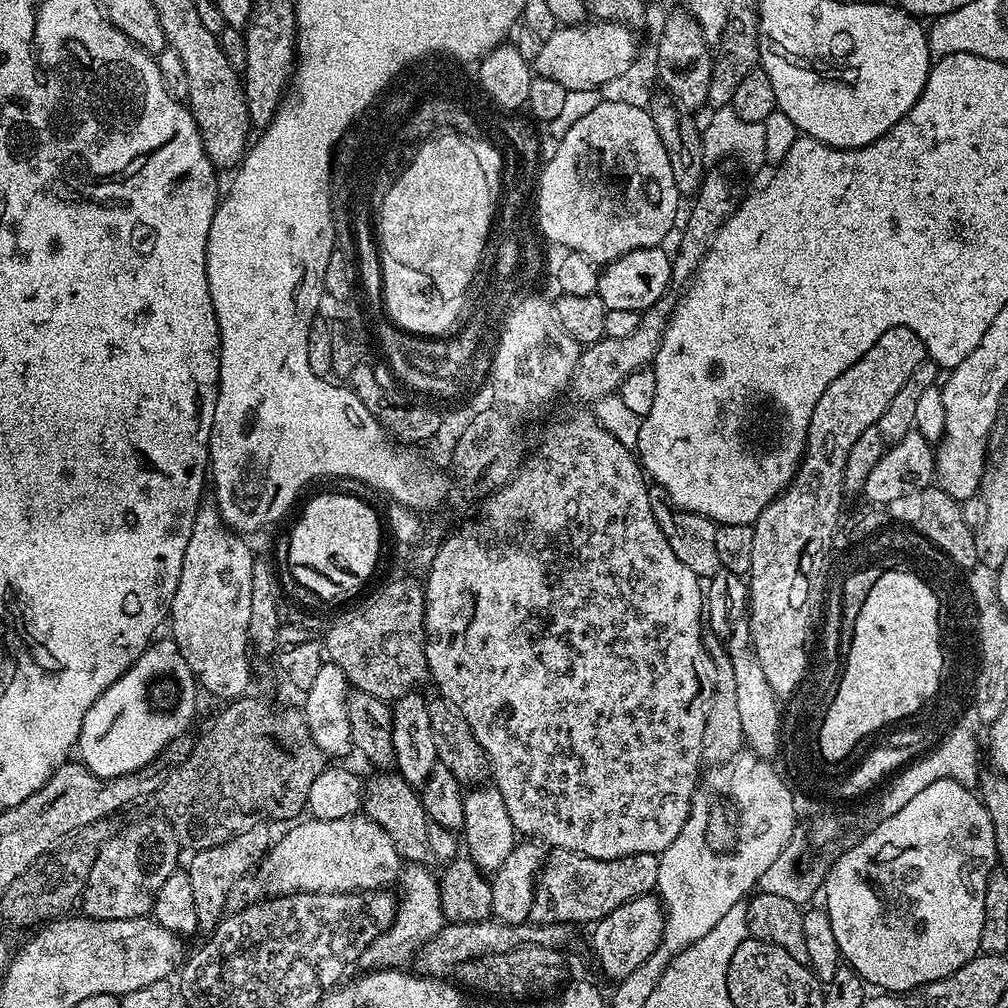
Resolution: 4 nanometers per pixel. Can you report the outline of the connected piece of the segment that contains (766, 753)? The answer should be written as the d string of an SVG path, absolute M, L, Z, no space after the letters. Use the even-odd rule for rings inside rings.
M742 622L732 631L726 641L730 663L734 668L735 692L738 693L739 717L742 718L743 743L757 756L772 758L780 748L780 732L782 733L782 704L766 682L766 674L762 674L762 666L758 666L758 658L752 649L752 639L747 623Z

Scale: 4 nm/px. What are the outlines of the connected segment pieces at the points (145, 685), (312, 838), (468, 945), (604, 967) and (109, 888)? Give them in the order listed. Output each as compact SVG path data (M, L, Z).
M159 640L149 644L147 650L134 662L134 666L130 666L130 670L126 670L126 674L122 674L122 678L118 678L118 682L107 688L98 702L86 710L78 741L78 756L80 752L79 759L82 763L102 780L129 776L132 772L147 769L151 765L148 763L155 756L157 759L164 749L187 733L184 731L191 726L192 719L196 716L196 676L190 666L186 666L186 658L182 658L175 640Z
M364 814L318 820L308 818L305 824L296 822L280 841L273 843L264 854L264 859L256 865L254 871L243 876L232 892L231 903L236 906L250 905L257 900L273 896L289 896L295 892L375 892L387 889L387 884L395 885L402 865L402 859L396 852L395 844L386 830L376 825Z
M489 918L473 924L445 923L441 932L422 945L414 957L419 971L429 978L448 978L466 962L477 960L483 956L506 954L515 948L523 948L525 944L546 946L547 948L567 949L574 932L571 924L503 924L500 920Z
M655 895L639 896L618 906L618 910L610 910L606 918L595 921L592 930L592 952L601 970L612 982L622 981L634 974L634 970L654 954L654 950L658 950L664 937L662 905Z
M161 825L123 829L103 844L80 900L81 913L87 919L124 921L151 913L158 890L180 866L178 838L169 825Z

